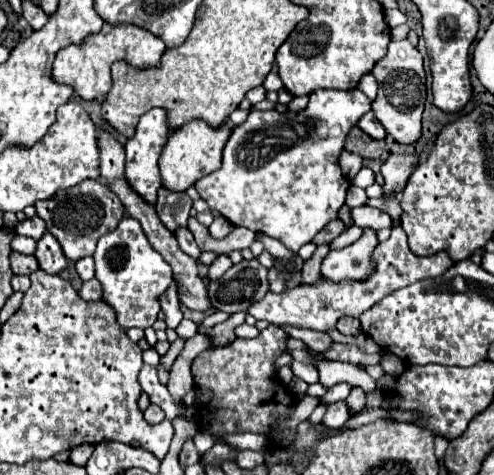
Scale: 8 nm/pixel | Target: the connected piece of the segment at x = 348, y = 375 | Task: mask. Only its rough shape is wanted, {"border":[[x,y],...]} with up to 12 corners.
{"border":[[316,356],[320,382],[334,386],[348,382],[364,392],[376,388],[366,370],[350,362],[332,362]]}

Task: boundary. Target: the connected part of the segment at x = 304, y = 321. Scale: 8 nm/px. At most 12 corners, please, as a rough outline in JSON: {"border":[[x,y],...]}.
{"border":[[404,228],[374,248],[366,280],[320,276],[248,308],[326,334],[398,288],[442,276],[448,252],[416,256]]}

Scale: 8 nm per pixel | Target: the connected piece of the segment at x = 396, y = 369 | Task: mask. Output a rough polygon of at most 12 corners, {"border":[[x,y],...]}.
{"border":[[386,354],[380,364],[390,376],[400,376],[404,362]]}

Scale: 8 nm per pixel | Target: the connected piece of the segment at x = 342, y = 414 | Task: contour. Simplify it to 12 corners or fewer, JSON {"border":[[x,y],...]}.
{"border":[[346,400],[328,406],[324,422],[342,428],[354,412]]}

